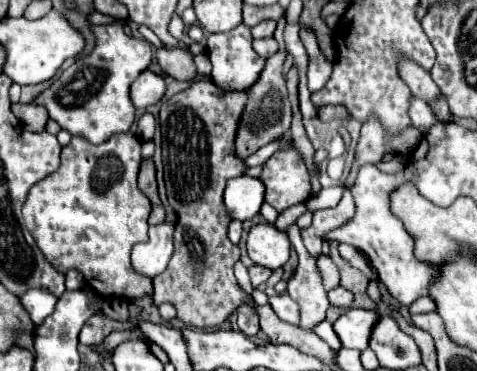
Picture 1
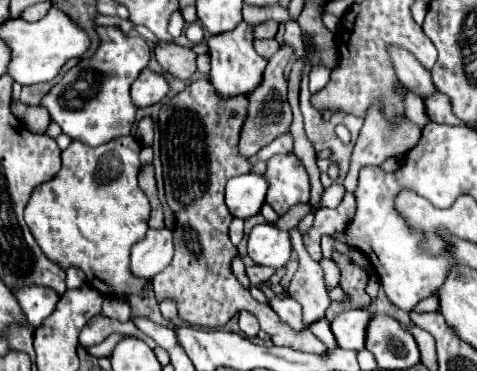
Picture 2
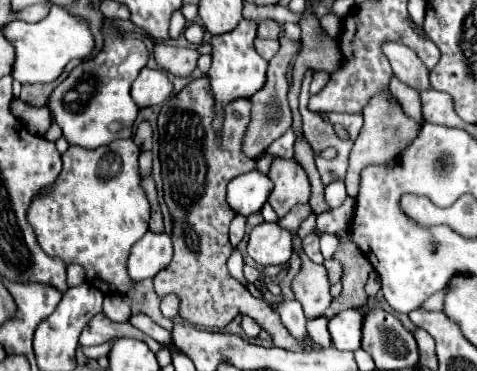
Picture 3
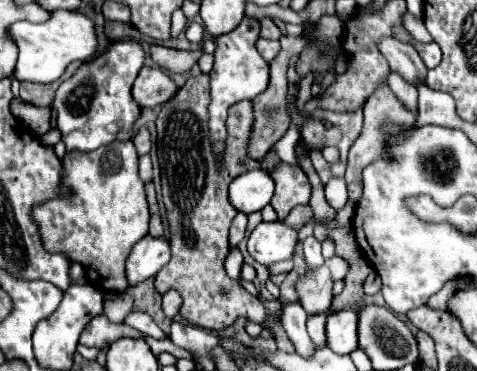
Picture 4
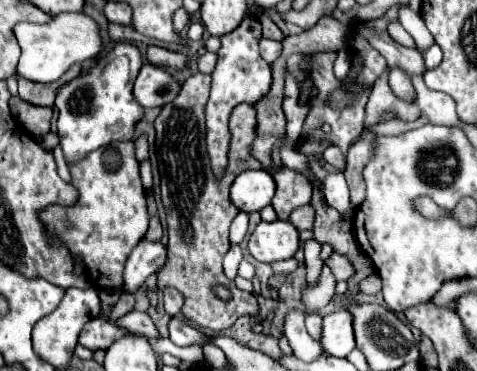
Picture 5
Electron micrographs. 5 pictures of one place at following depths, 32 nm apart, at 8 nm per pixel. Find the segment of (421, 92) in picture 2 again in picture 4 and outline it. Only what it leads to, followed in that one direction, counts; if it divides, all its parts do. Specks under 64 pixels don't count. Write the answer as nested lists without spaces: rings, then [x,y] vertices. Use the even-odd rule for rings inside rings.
[[[380,40],[380,52],[390,62],[390,68],[398,72],[408,84],[412,86],[426,86],[426,72],[428,68],[420,60],[418,52],[400,40]]]

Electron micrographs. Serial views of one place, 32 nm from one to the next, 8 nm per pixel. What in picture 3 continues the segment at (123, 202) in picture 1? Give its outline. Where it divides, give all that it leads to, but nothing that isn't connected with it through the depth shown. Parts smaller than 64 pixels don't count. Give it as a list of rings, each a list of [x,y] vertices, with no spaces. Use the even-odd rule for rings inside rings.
[[[132,138],[114,140],[114,142],[110,142],[110,144],[106,144],[106,146],[100,146],[100,148],[94,148],[94,150],[82,148],[82,146],[72,146],[72,148],[68,148],[68,150],[62,154],[62,162],[64,162],[64,166],[62,166],[60,176],[56,178],[56,182],[52,182],[52,184],[46,186],[40,194],[34,196],[34,200],[30,202],[28,212],[26,212],[26,220],[28,220],[28,224],[32,226],[32,230],[34,230],[36,238],[38,238],[40,248],[42,248],[48,256],[52,256],[52,258],[60,258],[60,260],[62,260],[64,264],[68,264],[68,266],[70,266],[70,264],[80,264],[80,266],[86,270],[86,282],[92,284],[94,288],[98,288],[98,290],[100,290],[102,294],[106,294],[106,296],[114,296],[114,294],[124,296],[124,294],[128,294],[128,292],[136,286],[136,282],[130,278],[128,268],[126,268],[126,266],[128,266],[128,252],[130,252],[132,244],[136,244],[136,242],[144,236],[144,232],[148,232],[148,220],[150,220],[150,204],[148,204],[148,198],[146,198],[144,190],[140,188],[138,154],[140,154],[140,148],[134,144]]]

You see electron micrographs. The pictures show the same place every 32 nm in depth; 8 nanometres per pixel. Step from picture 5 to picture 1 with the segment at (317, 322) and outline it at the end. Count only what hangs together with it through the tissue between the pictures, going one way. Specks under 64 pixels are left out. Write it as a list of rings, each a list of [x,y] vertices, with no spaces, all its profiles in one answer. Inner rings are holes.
[[[324,320],[322,324],[318,324],[318,328],[314,328],[314,332],[332,348],[332,350],[338,350],[338,348],[342,348],[342,342],[340,342],[340,338],[338,338],[338,334],[334,332],[334,328],[332,328],[332,324],[328,322],[328,320]]]

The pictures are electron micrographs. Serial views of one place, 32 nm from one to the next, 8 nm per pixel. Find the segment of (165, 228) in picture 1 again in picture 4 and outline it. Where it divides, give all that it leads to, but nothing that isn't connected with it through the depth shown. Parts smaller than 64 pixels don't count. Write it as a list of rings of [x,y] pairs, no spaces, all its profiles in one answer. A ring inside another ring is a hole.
[[[146,234],[140,242],[134,244],[126,260],[126,276],[130,286],[156,276],[160,268],[170,262],[170,240],[166,236]]]

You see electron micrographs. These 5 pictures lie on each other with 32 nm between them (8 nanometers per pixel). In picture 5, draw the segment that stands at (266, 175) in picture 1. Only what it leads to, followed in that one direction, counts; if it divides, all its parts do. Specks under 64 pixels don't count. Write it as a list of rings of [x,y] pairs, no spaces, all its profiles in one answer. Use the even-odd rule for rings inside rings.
[[[280,166],[278,172],[274,174],[274,182],[276,182],[276,194],[272,198],[272,206],[278,214],[278,220],[286,220],[294,208],[310,202],[312,186],[308,178],[298,170]]]

